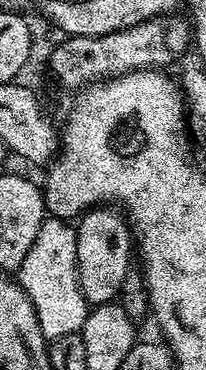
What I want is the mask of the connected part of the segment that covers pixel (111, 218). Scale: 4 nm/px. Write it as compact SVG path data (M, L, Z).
M93 207L75 222L76 270L89 306L111 305L119 298L128 269L134 265L134 234L119 208Z

